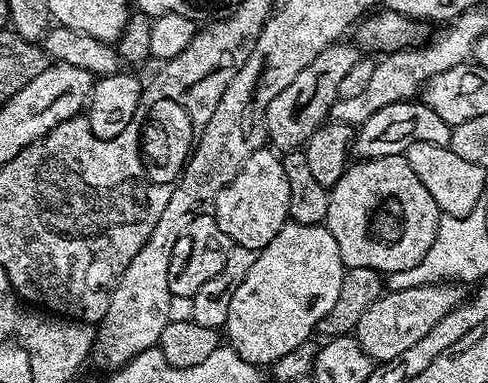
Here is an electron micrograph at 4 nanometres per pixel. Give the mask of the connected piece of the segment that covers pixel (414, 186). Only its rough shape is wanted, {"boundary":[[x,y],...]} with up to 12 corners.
{"boundary":[[403,155],[355,161],[325,226],[344,268],[413,269],[440,209]]}

